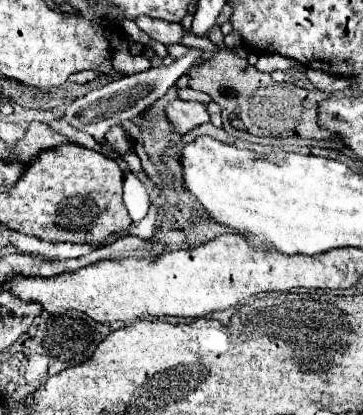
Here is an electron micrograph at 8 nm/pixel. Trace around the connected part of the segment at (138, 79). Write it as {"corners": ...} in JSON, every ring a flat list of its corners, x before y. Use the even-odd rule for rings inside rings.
{"corners":[[191,47,185,57,181,59,175,59,171,65,159,65,159,67,151,67,143,73,133,73,133,75,127,75,127,77,121,77,121,79,115,79,107,85,103,85,101,89,95,89,95,91,89,91,85,97,79,97,71,103,69,111,63,115,63,119,67,119,75,129,79,131,85,131,89,133,95,141,99,143,105,143,105,133,113,127,113,125,119,125,121,121,125,119,133,119,137,115,141,115,149,105,153,105,157,99,161,99,167,89,171,85,175,85,175,81,185,75,185,69,193,67,195,61,203,57,203,51,201,49,195,49]]}

